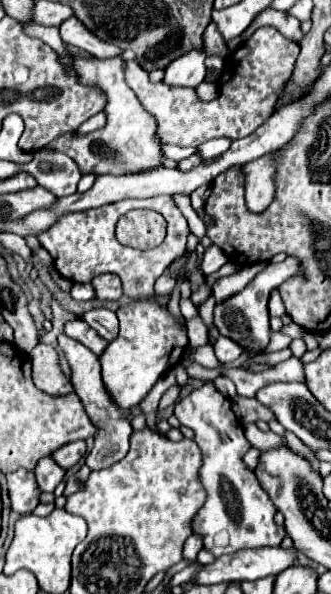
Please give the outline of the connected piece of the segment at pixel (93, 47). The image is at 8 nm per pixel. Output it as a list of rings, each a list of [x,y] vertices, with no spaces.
[[[75,16],[71,20],[65,20],[63,26],[59,26],[59,30],[61,30],[61,38],[65,44],[77,46],[95,58],[113,58],[113,56],[119,56],[123,52],[119,46],[99,40],[79,20],[75,20]]]

